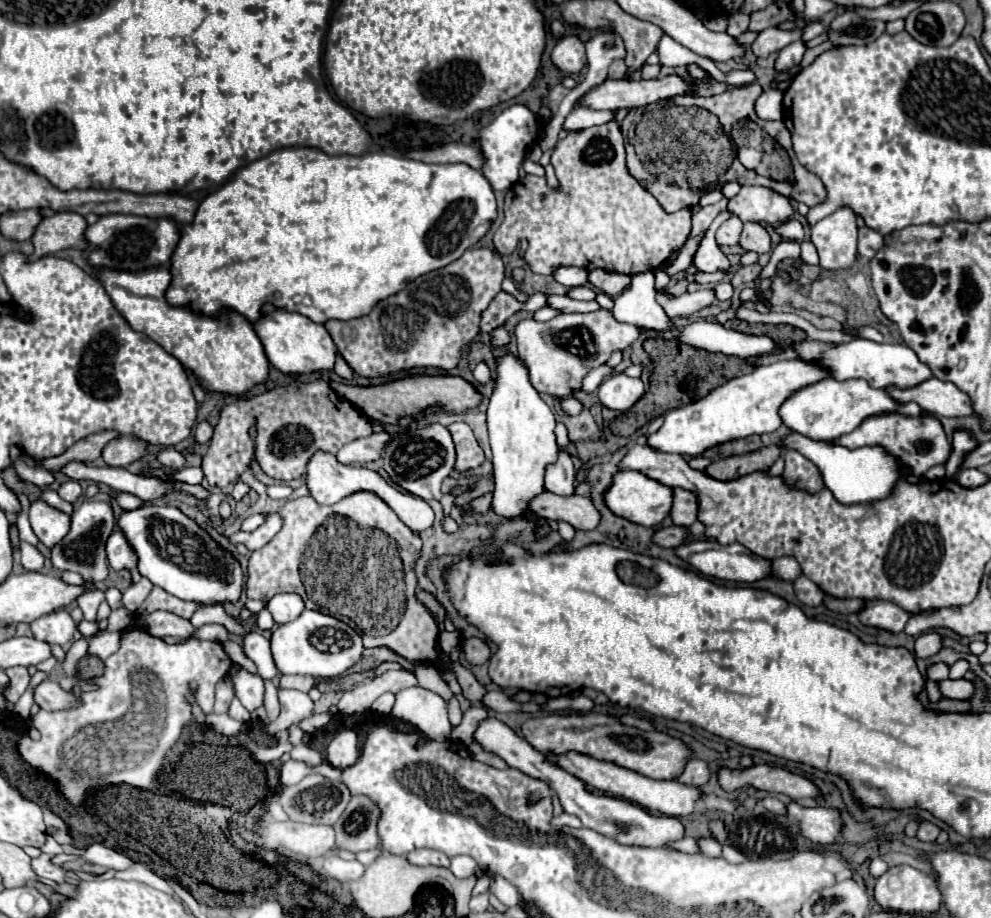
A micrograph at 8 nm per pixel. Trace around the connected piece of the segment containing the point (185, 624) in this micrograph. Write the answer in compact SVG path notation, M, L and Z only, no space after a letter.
M152 612L146 618L146 632L150 632L152 636L180 636L180 638L188 638L194 632L194 626L190 624L190 620L180 618L172 612Z

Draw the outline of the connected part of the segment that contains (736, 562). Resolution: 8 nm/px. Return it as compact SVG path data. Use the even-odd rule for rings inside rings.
M690 540L686 544L680 544L674 548L676 556L688 562L692 568L706 576L714 576L720 580L732 580L732 582L756 582L760 578L766 578L770 574L770 560L760 558L756 554L750 554L742 544L718 544L716 540Z

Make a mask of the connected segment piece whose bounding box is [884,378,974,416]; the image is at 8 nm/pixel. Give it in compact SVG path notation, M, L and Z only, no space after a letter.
M938 378L924 380L922 384L916 384L914 388L890 386L884 390L894 402L898 404L916 402L924 410L936 416L974 416L970 398L962 390L954 388L954 384L946 384Z

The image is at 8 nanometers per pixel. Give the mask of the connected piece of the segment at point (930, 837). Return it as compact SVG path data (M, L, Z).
M926 820L920 824L920 830L918 830L918 838L920 838L920 840L924 840L924 842L934 842L934 840L938 838L938 834L940 834L940 828L938 828L938 826L934 826L934 824L926 822Z

